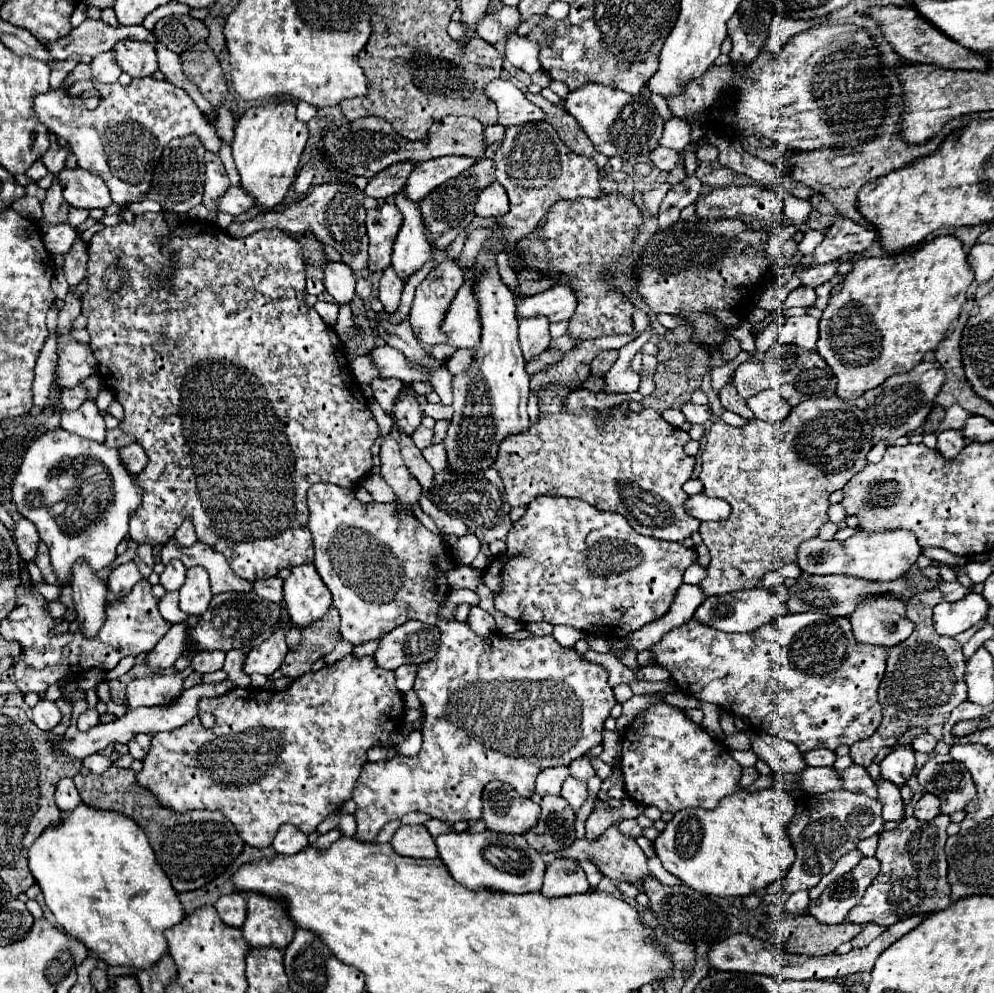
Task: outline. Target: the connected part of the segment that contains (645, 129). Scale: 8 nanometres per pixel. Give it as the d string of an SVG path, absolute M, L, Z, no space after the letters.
M586 84L582 90L574 90L568 94L564 102L566 112L570 112L578 124L584 128L594 148L606 156L620 156L622 160L646 158L652 150L660 146L664 118L656 112L648 96L644 94L626 94L622 90L614 90L608 86Z

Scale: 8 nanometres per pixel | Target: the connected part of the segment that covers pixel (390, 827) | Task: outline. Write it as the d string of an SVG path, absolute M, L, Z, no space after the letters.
M390 822L390 824L386 824L386 826L380 830L380 834L378 834L376 842L380 842L380 844L390 842L390 840L392 840L392 836L396 834L396 830L398 830L398 828L400 828L400 822Z

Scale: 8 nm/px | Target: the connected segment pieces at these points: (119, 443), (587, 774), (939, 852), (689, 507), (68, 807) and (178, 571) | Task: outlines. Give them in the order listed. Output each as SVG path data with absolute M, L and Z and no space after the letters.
M114 428L114 430L108 430L104 444L108 448L122 448L122 446L128 446L132 442L134 442L134 438L130 438L128 434L124 434L120 428Z
M586 756L574 760L574 762L570 764L570 770L572 770L572 776L574 776L574 778L584 780L584 782L588 782L588 780L594 776L594 768L590 766L590 762L586 762Z
M938 814L930 822L922 822L918 818L904 818L896 830L882 832L876 858L880 862L880 874L866 890L866 898L854 908L848 922L866 924L874 922L884 928L892 926L910 916L928 914L944 910L952 904L950 886L946 880L948 866L944 854L946 828L950 826L950 818L946 814Z
M706 494L690 496L684 502L684 510L692 518L696 518L700 522L706 522L706 520L726 520L730 516L730 504L726 500L710 498Z
M64 778L56 786L56 804L62 812L72 812L76 806L82 804L82 798L72 782L72 778Z
M172 560L160 574L160 584L166 588L166 592L178 592L182 588L184 578L186 578L184 564L180 560Z

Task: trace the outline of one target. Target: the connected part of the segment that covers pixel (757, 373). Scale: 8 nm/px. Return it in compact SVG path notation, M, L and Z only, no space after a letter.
M744 362L734 370L734 386L742 398L750 398L766 388L766 372L762 370L760 362Z

